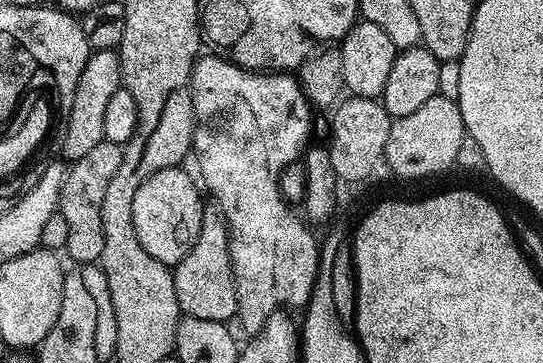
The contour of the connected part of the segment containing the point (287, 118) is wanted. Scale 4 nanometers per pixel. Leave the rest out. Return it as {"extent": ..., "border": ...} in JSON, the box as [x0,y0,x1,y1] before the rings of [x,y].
{"extent":[192,56,320,335],"border":[[[201,56],[192,67],[192,106],[196,116],[192,153],[200,168],[199,180],[207,192],[208,189],[212,192],[211,200],[229,228],[228,250],[236,288],[235,320],[240,321],[245,334],[251,335],[262,331],[270,315],[292,307],[288,305],[307,305],[320,269],[320,251],[318,241],[312,238],[313,230],[292,214],[295,213],[293,206],[280,196],[282,171],[290,163],[301,160],[309,144],[314,106],[295,76],[284,71],[243,69],[230,59],[220,57]]]}

